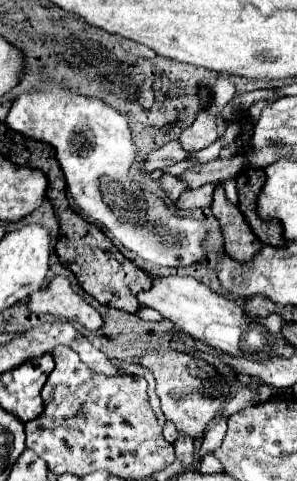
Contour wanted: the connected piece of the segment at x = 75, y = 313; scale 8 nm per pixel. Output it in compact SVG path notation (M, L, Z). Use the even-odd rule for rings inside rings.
M55 277L45 289L35 291L27 307L33 313L55 313L69 321L77 321L89 331L97 331L103 325L101 315L71 287L67 277Z

